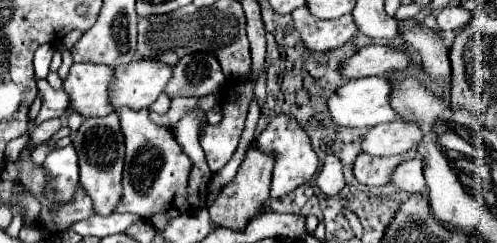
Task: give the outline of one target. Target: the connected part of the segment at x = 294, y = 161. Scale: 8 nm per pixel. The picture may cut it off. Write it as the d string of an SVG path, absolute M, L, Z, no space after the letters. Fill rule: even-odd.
M277 115L267 129L257 137L257 147L263 149L263 153L271 153L275 159L275 167L273 167L273 179L271 179L271 197L283 197L287 193L291 193L293 189L297 189L299 185L307 183L317 167L319 167L319 159L311 147L311 141L307 137L307 133L301 129L301 125L297 125L297 121L293 117L287 115Z

